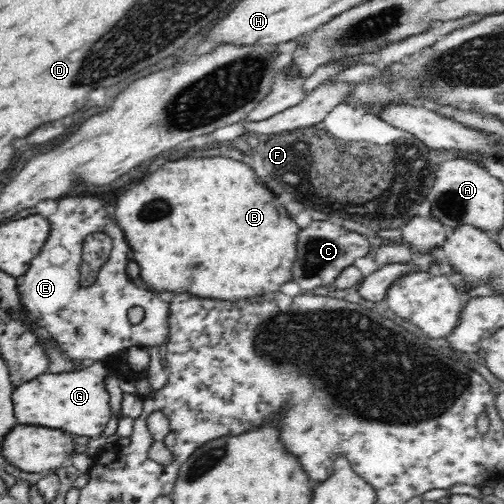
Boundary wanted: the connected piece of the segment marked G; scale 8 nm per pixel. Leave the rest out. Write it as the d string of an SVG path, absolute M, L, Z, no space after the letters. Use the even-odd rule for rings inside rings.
M92 362L84 370L46 372L30 382L16 386L12 392L14 415L19 424L38 425L63 431L70 436L100 438L110 421L110 399L105 388L106 376L113 374L106 362Z

